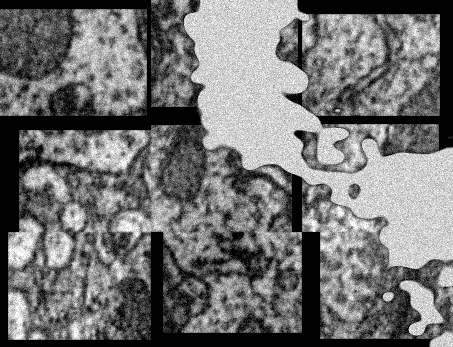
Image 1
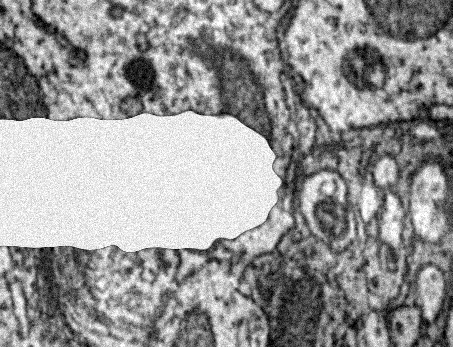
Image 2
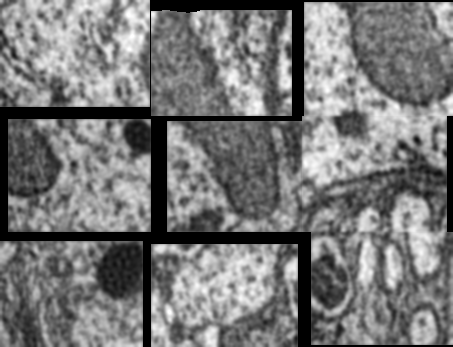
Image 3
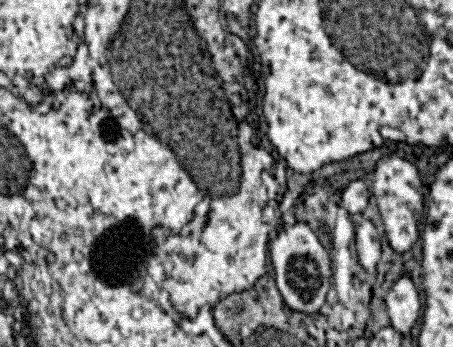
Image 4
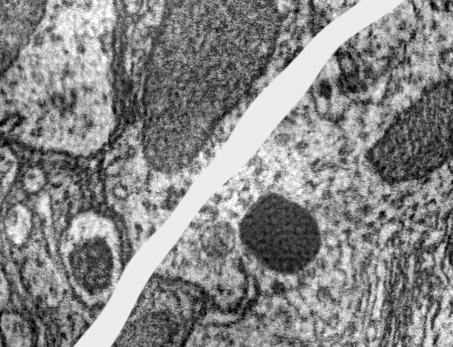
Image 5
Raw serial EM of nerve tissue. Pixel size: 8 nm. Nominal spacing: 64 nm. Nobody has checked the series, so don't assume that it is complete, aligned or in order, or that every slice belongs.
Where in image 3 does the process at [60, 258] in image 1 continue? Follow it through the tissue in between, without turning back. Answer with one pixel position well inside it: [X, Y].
[393, 265]

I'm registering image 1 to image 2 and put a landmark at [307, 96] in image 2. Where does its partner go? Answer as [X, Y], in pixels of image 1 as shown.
[150, 140]

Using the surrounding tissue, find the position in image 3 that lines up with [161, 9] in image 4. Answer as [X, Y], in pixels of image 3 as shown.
[180, 27]

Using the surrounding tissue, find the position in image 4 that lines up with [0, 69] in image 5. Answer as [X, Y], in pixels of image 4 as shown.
[378, 80]

